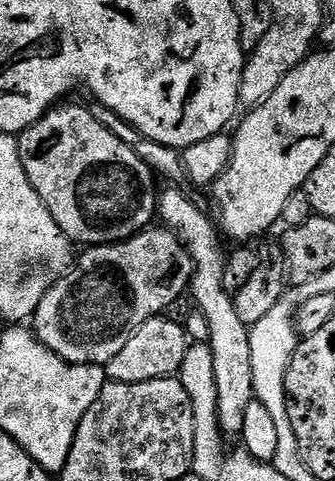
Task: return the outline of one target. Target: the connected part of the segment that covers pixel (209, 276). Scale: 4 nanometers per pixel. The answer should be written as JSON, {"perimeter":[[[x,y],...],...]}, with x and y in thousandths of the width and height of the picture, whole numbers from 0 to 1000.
{"perimeter":[[[499,391],[499,397],[490,393],[475,405],[469,445],[481,462],[487,453],[484,468],[507,478],[513,486],[531,491],[537,503],[558,518],[558,532],[576,541],[576,549],[582,551],[582,563],[570,576],[570,593],[564,597],[564,617],[579,642],[594,644],[600,657],[612,657],[615,669],[624,672],[624,699],[630,701],[624,717],[636,732],[636,782],[648,798],[654,892],[675,909],[681,902],[684,909],[710,913],[731,890],[731,848],[743,848],[743,840],[761,834],[755,738],[743,723],[743,699],[749,690],[743,680],[719,665],[719,657],[707,657],[707,640],[701,638],[696,613],[672,607],[672,549],[678,547],[681,522],[675,518],[666,520],[669,497],[660,493],[645,464],[636,459],[633,447],[627,453],[564,405],[543,403],[546,399],[534,391]]]}

